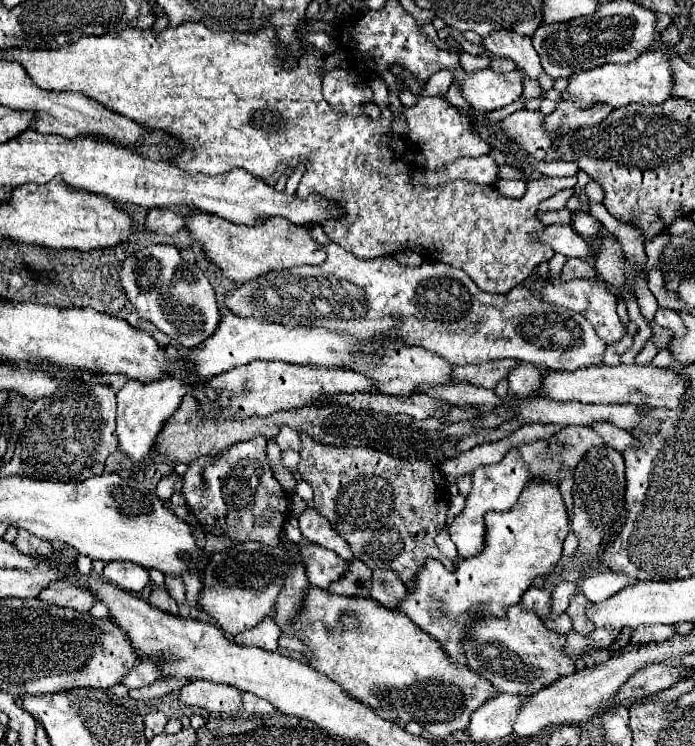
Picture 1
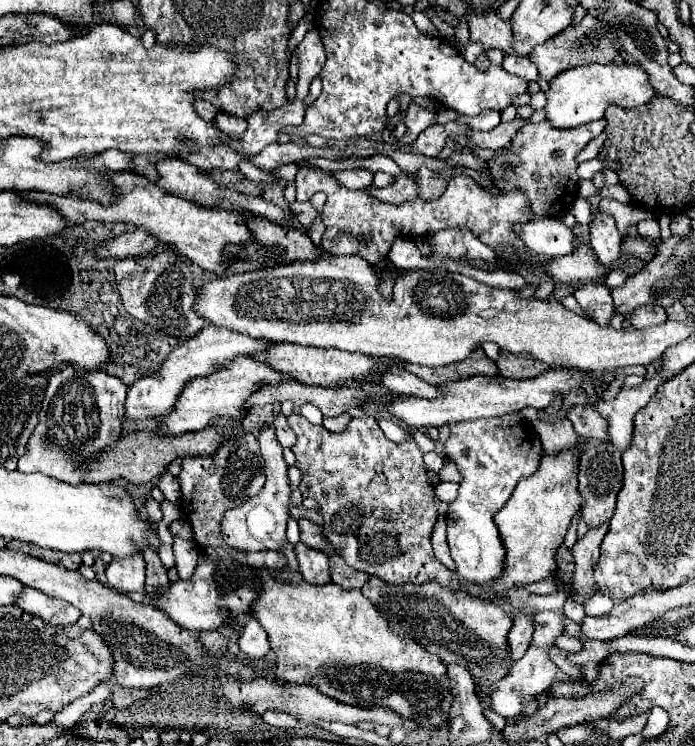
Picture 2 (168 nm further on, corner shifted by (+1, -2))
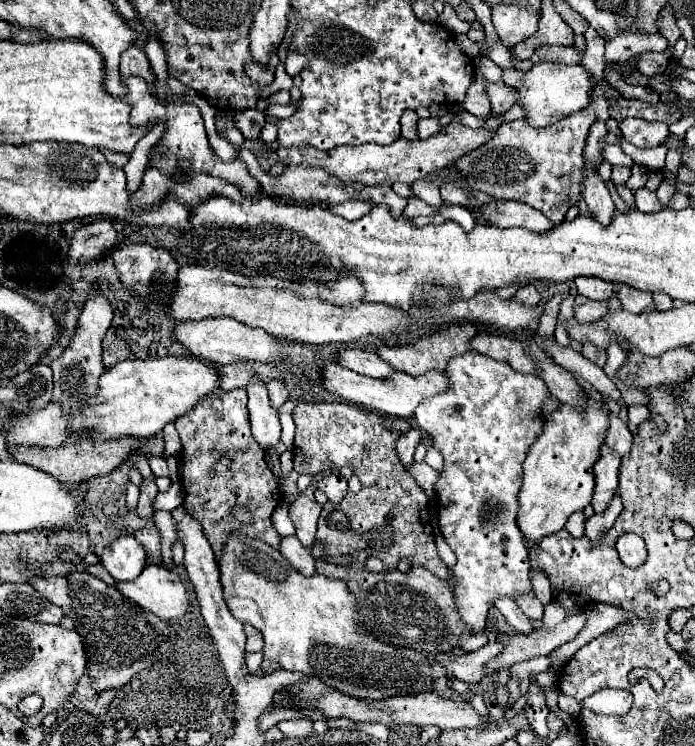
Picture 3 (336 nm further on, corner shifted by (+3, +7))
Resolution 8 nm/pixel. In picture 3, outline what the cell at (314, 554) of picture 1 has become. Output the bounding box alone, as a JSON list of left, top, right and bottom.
[279,537,315,575]

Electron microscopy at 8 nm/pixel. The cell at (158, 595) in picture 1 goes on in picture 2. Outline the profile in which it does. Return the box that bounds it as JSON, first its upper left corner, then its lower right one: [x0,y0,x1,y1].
[143,548,169,596]

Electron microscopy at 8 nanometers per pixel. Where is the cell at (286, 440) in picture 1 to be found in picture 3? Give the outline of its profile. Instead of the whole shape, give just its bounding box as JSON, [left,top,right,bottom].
[267,383,289,411]

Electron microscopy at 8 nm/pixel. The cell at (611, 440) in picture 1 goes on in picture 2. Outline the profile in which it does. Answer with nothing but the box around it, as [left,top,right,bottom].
[567,406,607,442]

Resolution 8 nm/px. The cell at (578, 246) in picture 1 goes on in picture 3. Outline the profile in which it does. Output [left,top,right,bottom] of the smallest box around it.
[481,201,555,233]

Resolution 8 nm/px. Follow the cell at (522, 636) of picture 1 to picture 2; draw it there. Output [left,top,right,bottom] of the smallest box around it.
[377,582,513,694]

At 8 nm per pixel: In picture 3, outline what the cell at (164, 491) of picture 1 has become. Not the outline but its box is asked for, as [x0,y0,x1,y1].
[149,457,169,477]

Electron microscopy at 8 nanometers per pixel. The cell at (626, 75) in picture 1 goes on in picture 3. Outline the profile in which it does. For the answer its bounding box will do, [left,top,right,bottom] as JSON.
[519,63,597,127]

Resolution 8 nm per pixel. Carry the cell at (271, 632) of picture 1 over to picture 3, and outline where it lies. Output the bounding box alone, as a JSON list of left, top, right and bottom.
[245,625,263,651]

